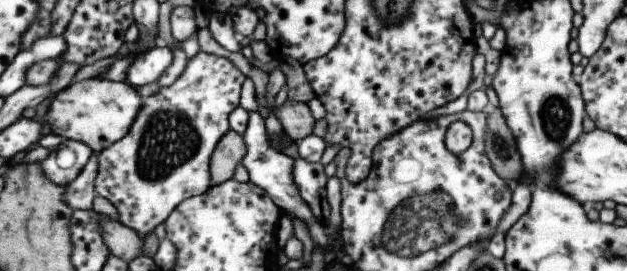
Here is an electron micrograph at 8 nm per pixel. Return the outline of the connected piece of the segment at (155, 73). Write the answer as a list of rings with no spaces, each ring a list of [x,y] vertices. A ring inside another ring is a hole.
[[[161,43],[136,54],[127,67],[125,82],[136,88],[156,81],[156,78],[170,65],[172,54],[166,45]]]

